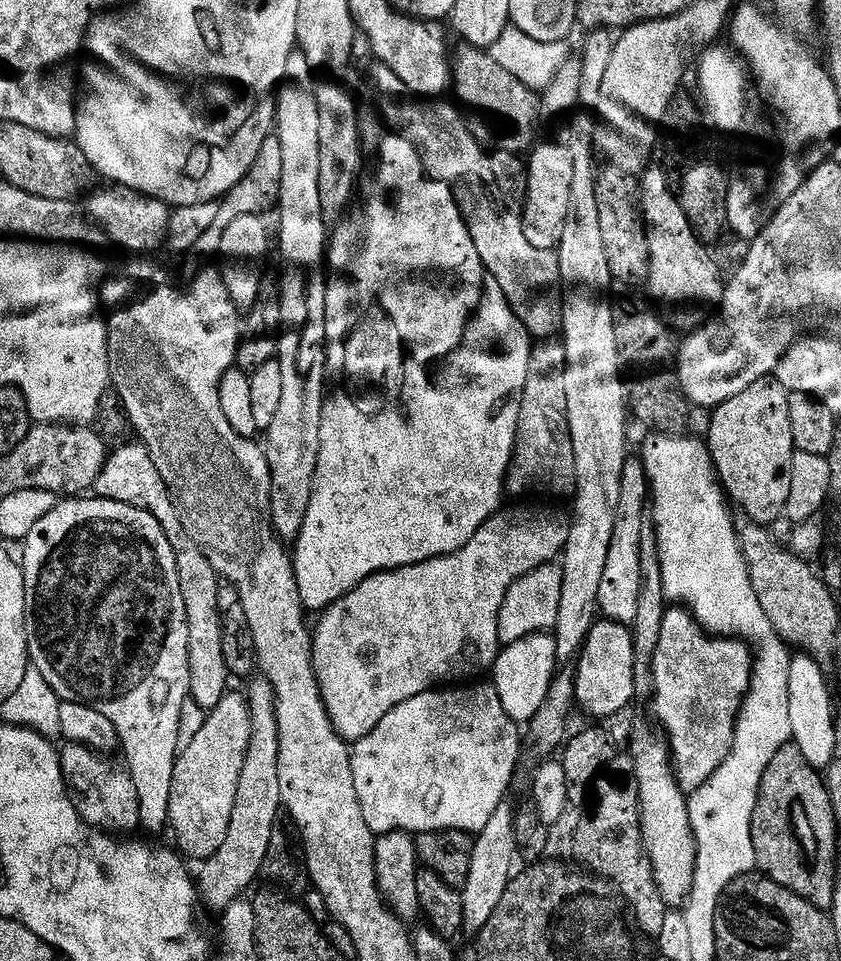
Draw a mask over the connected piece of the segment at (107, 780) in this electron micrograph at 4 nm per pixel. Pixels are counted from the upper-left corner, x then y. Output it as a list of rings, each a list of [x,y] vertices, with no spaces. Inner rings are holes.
[[[68,742],[63,746],[59,754],[64,780],[84,823],[112,834],[120,834],[123,828],[137,827],[140,824],[138,789],[127,767],[111,764],[106,757],[96,753],[99,751],[95,747],[83,742]]]

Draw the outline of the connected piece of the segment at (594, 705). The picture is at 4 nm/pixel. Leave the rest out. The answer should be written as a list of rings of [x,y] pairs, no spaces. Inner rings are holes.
[[[597,619],[580,649],[576,674],[576,704],[592,716],[612,716],[638,696],[636,690],[636,651],[632,633],[617,620]]]

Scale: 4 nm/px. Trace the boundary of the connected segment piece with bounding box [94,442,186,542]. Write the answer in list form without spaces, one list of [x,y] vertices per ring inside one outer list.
[[[142,442],[124,444],[113,451],[105,462],[103,470],[98,474],[94,492],[101,500],[110,500],[117,504],[129,504],[135,508],[143,508],[150,513],[164,528],[169,540],[180,542],[186,536],[186,525],[164,485],[162,474],[158,474],[158,466],[154,466],[154,458],[148,453],[148,448]]]

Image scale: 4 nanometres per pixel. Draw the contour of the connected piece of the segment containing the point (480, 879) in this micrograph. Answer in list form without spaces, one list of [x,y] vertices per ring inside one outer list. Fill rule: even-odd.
[[[508,802],[500,804],[498,810],[494,810],[494,818],[486,822],[486,826],[474,840],[470,874],[467,882],[462,886],[464,919],[467,931],[472,931],[472,934],[479,933],[490,918],[490,914],[498,910],[498,902],[502,902],[502,894],[514,875],[512,855],[516,852],[516,840],[518,844],[518,828],[515,818],[512,817],[510,804]]]

